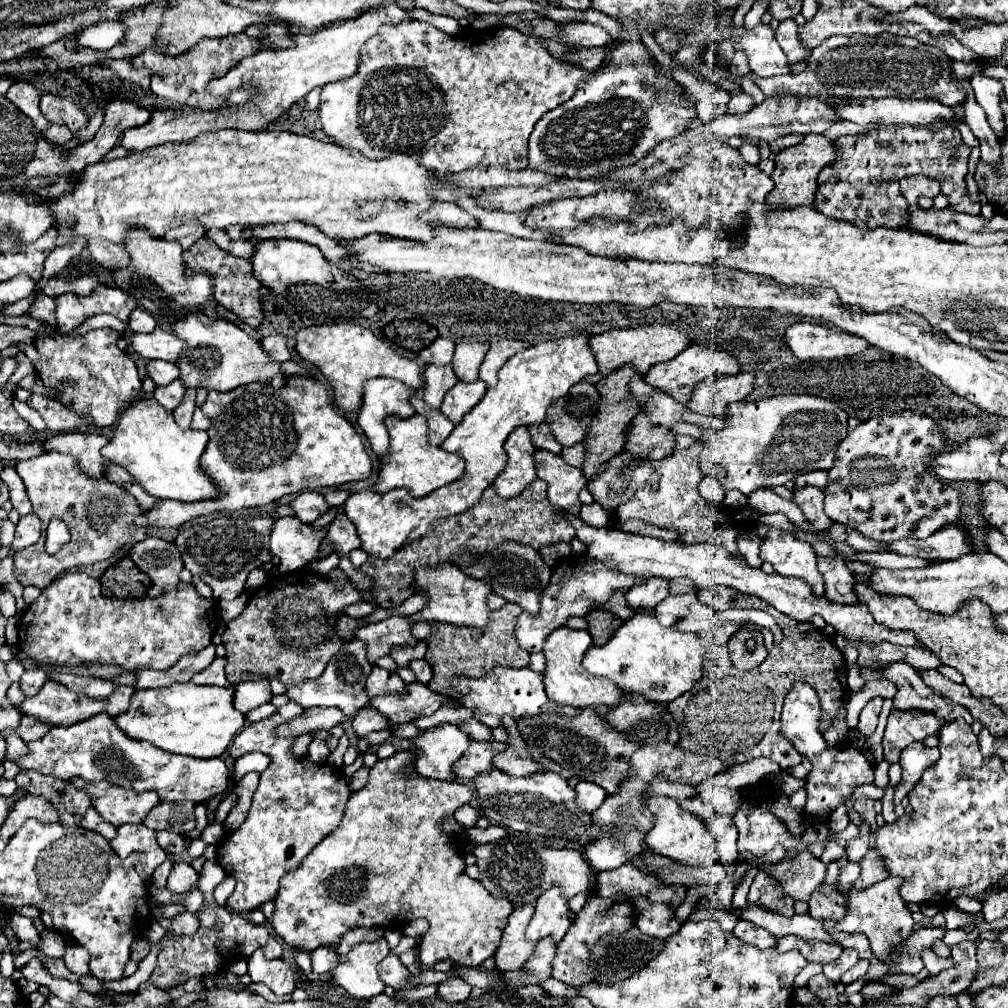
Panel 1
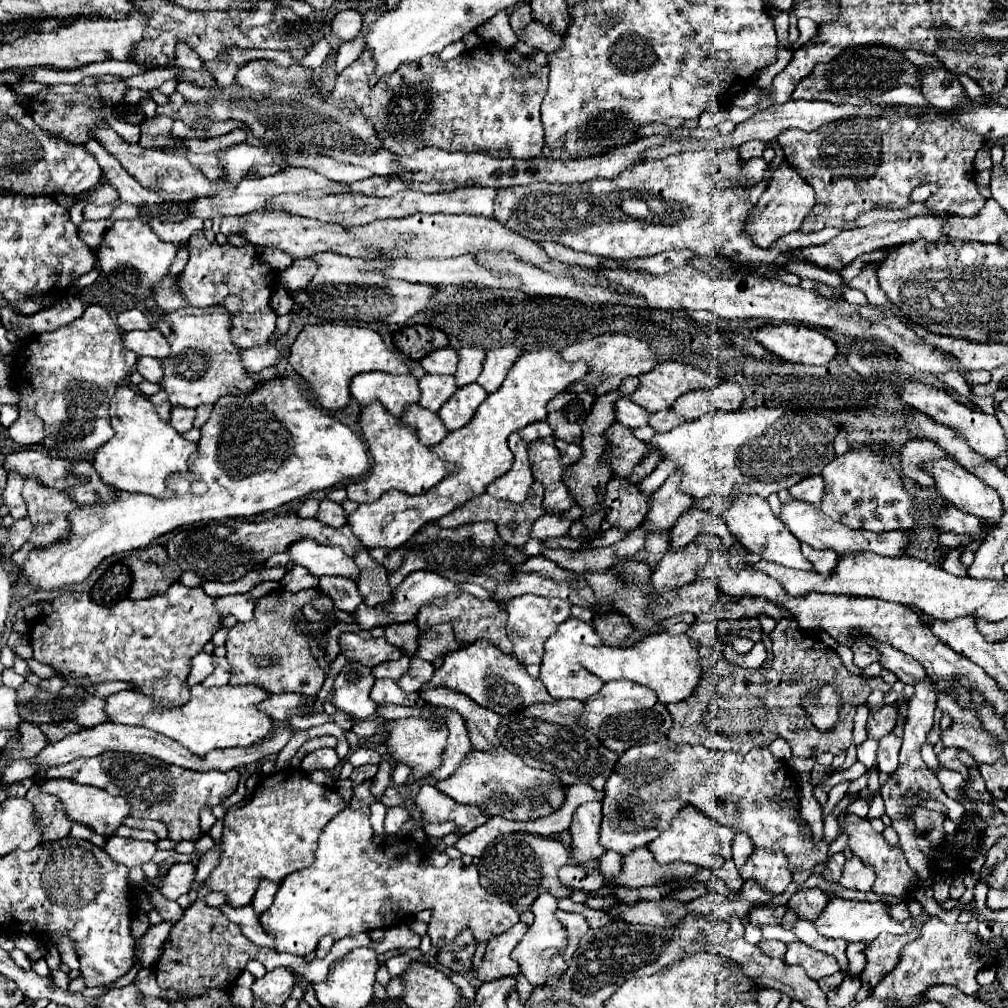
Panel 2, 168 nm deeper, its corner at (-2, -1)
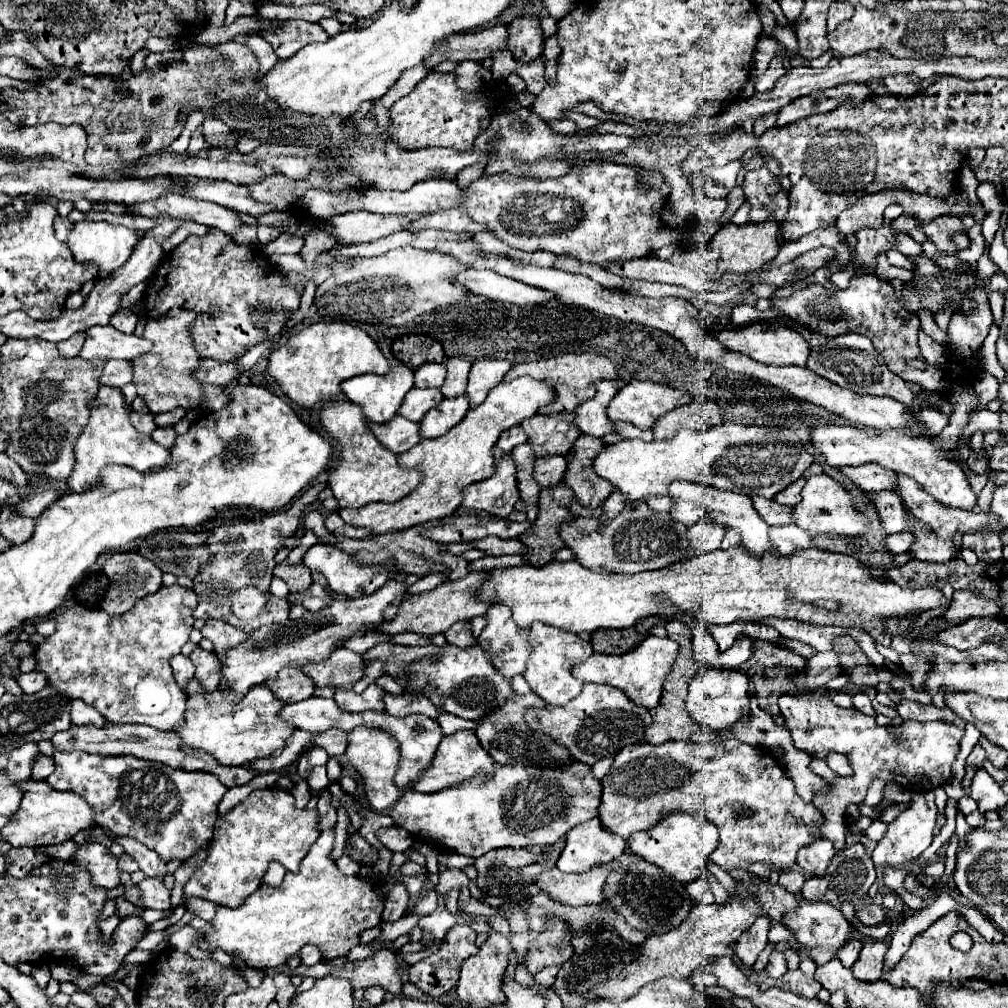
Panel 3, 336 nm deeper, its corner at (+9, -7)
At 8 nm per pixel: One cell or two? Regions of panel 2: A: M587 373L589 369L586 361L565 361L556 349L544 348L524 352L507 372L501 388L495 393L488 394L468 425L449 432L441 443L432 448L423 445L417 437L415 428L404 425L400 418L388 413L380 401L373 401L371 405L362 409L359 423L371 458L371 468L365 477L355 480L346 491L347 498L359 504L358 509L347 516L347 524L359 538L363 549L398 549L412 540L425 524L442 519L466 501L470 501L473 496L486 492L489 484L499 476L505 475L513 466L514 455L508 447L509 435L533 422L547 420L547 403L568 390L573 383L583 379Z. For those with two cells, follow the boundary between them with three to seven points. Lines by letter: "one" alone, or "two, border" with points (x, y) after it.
A: two, border (432, 448), (453, 465), (439, 482), (423, 494), (390, 489), (372, 502), (359, 504)

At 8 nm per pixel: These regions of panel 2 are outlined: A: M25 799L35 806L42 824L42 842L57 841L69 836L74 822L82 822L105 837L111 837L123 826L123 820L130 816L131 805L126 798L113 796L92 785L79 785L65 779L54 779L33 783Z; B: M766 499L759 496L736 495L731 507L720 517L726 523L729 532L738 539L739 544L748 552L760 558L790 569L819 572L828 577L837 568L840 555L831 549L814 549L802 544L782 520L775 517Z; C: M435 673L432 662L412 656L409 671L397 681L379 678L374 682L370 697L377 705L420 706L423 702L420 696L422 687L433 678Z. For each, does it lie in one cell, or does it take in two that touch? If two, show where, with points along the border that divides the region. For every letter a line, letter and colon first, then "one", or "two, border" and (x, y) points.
A: two, border (41, 782), (41, 787), (46, 792), (50, 792), (58, 798), (66, 814), (73, 822)
B: two, border (801, 543), (801, 552), (810, 561), (814, 570)
C: two, border (397, 681), (406, 692), (419, 692)

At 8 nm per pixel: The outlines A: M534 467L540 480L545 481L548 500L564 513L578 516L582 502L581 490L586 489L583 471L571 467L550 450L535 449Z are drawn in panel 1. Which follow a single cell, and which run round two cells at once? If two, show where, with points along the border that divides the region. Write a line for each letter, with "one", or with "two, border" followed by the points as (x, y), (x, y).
A: one

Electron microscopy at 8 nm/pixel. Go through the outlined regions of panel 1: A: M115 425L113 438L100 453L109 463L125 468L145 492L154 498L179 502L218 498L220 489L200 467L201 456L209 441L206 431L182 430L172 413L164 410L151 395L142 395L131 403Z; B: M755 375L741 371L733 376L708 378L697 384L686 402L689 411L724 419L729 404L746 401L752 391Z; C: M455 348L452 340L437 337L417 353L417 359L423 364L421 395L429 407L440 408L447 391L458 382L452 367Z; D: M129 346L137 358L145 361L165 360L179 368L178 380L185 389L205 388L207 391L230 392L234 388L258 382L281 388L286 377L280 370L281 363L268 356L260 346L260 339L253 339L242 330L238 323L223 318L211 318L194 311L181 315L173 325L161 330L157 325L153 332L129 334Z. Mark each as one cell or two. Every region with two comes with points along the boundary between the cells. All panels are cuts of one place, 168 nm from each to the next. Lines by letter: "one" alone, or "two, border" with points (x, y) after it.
A: one
B: one
C: two, border (451, 365), (426, 364), (423, 366)
D: two, border (168, 327), (183, 343), (182, 350), (174, 363)

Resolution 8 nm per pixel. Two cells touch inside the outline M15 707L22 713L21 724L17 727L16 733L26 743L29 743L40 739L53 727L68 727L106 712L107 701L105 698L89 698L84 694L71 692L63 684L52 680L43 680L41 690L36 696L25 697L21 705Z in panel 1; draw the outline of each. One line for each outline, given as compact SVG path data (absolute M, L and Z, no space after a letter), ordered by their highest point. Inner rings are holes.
M43 680L36 696L25 697L21 705L15 707L22 715L31 715L42 723L68 727L106 712L107 701L71 692L52 680Z
M22 715L21 724L16 729L17 735L29 743L40 739L45 733L49 732L54 724L42 723L39 719L34 719L31 715Z

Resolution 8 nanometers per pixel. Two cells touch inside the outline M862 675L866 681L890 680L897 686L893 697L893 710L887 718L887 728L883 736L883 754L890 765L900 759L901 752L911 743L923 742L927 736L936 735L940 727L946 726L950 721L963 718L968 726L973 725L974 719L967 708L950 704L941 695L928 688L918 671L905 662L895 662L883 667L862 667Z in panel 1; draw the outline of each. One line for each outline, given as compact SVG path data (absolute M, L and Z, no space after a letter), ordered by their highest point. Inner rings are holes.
M895 662L894 664L889 664L883 667L862 667L862 675L866 681L884 679L890 680L895 686L897 686L897 692L892 700L893 709L895 710L905 712L914 710L917 710L918 712L930 711L930 713L934 714L934 716L937 717L937 720L940 721L940 727L946 726L950 721L959 718L963 718L968 726L973 725L974 719L967 708L957 704L950 704L944 699L944 697L933 692L932 688L928 688L925 682L923 682L918 671L905 662Z
M891 710L883 736L883 754L890 765L900 759L901 752L911 743L923 742L940 731L940 721L930 711Z

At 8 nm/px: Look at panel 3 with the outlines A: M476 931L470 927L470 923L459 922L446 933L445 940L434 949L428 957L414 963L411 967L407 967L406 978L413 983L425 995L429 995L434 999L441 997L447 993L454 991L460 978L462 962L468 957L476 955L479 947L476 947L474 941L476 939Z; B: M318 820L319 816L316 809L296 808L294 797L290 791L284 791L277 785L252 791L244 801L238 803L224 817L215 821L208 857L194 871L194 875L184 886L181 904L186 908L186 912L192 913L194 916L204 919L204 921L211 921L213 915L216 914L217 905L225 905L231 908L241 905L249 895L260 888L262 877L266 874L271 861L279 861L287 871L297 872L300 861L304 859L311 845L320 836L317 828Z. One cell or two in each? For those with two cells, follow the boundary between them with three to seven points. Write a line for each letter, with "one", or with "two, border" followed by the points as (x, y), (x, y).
A: one
B: two, border (183, 898), (199, 896), (217, 904)

